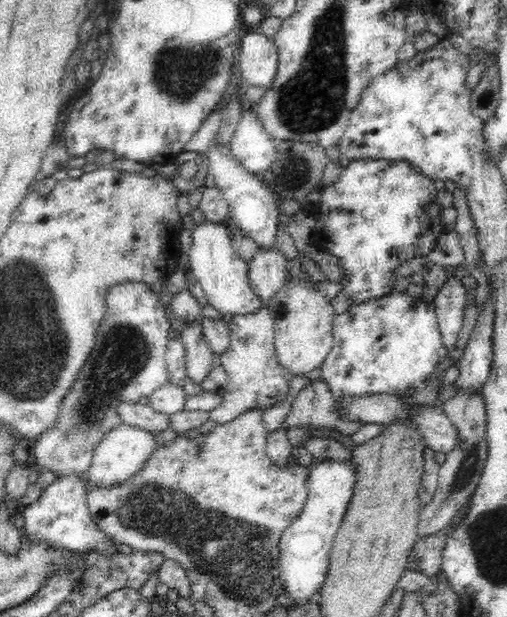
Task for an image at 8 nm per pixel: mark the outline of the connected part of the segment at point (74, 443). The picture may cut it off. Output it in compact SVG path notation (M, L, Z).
M127 282L114 285L106 293L106 311L98 328L94 349L80 369L71 390L63 397L55 424L39 437L34 443L34 448L30 449L31 462L37 465L39 470L52 471L55 477L87 473L92 465L96 445L110 429L122 425L116 407L126 401L138 403L142 397L149 397L158 387L172 381L165 360L166 347L170 341L168 330L171 328L165 311L166 308L160 303L160 297L145 284Z

